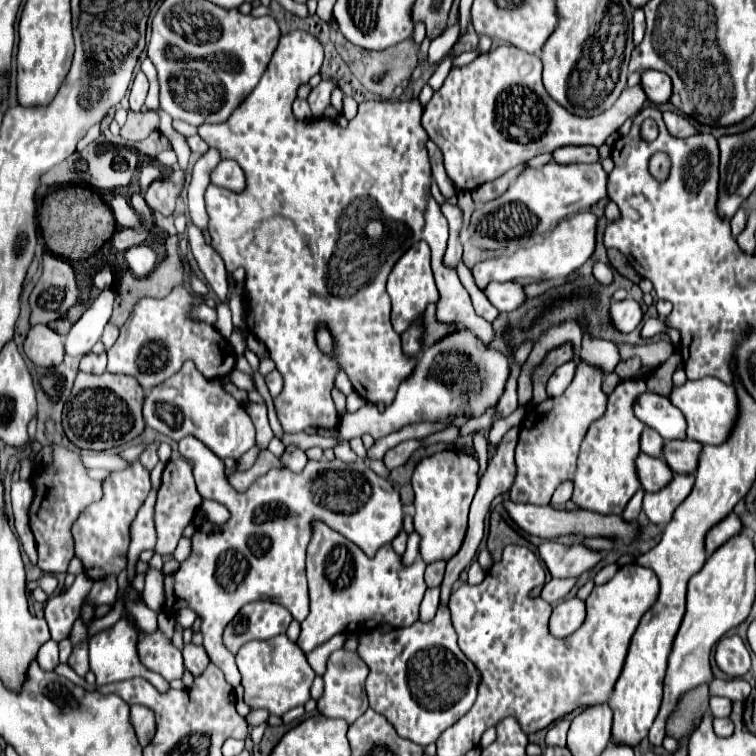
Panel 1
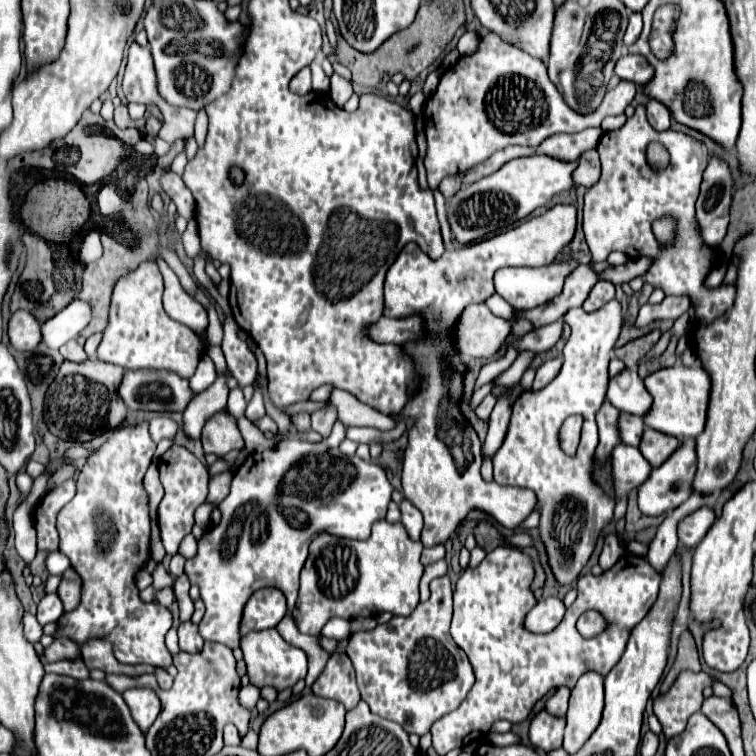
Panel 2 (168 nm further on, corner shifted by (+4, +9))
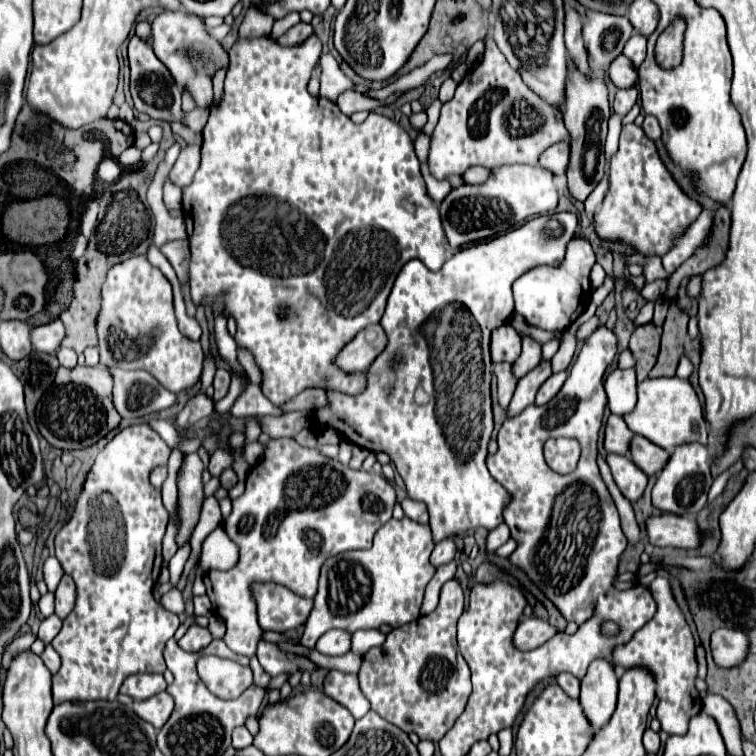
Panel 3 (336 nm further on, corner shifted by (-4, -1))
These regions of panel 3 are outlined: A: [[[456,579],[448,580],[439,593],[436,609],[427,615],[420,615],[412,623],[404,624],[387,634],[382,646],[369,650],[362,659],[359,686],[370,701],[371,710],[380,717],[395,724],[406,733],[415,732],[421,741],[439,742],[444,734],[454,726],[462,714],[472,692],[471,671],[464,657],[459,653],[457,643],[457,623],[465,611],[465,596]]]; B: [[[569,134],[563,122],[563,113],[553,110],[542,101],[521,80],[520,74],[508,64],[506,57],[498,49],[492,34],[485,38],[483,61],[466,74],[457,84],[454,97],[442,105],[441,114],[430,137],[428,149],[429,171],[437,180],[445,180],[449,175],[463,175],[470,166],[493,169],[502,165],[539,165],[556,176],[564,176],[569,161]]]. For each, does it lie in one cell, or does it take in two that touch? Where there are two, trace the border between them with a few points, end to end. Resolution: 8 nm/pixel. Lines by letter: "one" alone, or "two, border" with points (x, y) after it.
A: one
B: two, border (567, 142), (565, 140), (555, 141), (546, 147), (537, 157), (537, 164)

